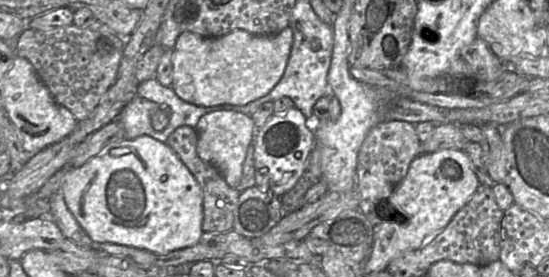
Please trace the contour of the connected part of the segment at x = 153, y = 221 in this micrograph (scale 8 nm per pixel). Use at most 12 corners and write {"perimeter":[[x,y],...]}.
{"perimeter":[[111,143],[62,180],[92,242],[197,244],[203,195],[166,143]]}

